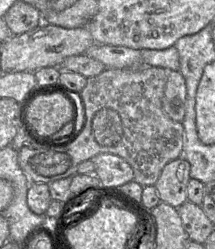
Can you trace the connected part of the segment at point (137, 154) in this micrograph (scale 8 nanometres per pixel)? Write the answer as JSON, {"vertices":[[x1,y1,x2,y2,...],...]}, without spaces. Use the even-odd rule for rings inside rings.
{"vertices":[[147,66,143,69,105,68,96,76,89,77,82,89,83,123,80,133,69,145,60,148,27,148,18,151,18,164,30,183,49,184,55,180,72,177,78,165,101,153,115,154,123,158,132,168,134,181,141,186,154,185,164,166,179,158,184,141,181,122,170,119,162,109,162,98,167,82,167,70,162,67]]}

